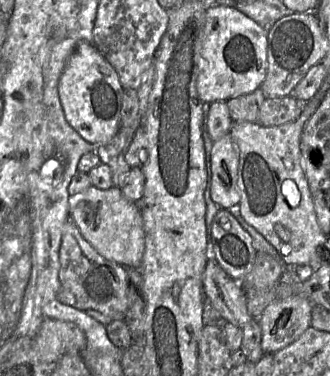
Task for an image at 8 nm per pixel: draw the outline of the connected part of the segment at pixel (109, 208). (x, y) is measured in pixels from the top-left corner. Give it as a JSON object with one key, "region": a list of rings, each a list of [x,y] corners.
{"region":[[[90,185],[83,193],[72,198],[70,216],[86,241],[107,260],[139,269],[145,250],[145,232],[139,204],[126,199],[121,188],[114,186],[103,190]]]}

